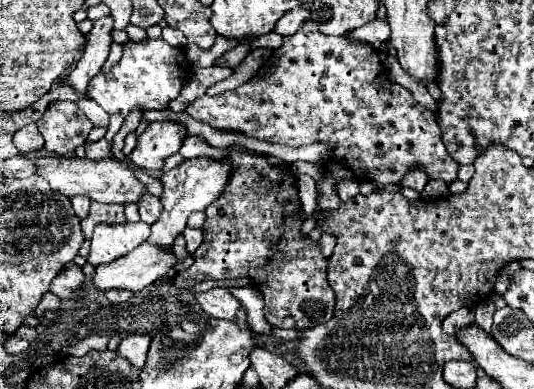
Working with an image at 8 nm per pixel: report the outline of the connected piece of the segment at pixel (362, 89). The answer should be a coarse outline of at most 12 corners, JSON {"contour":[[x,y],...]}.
{"contour":[[313,21],[195,121],[303,147],[315,183],[453,183],[431,111],[379,51]]}

